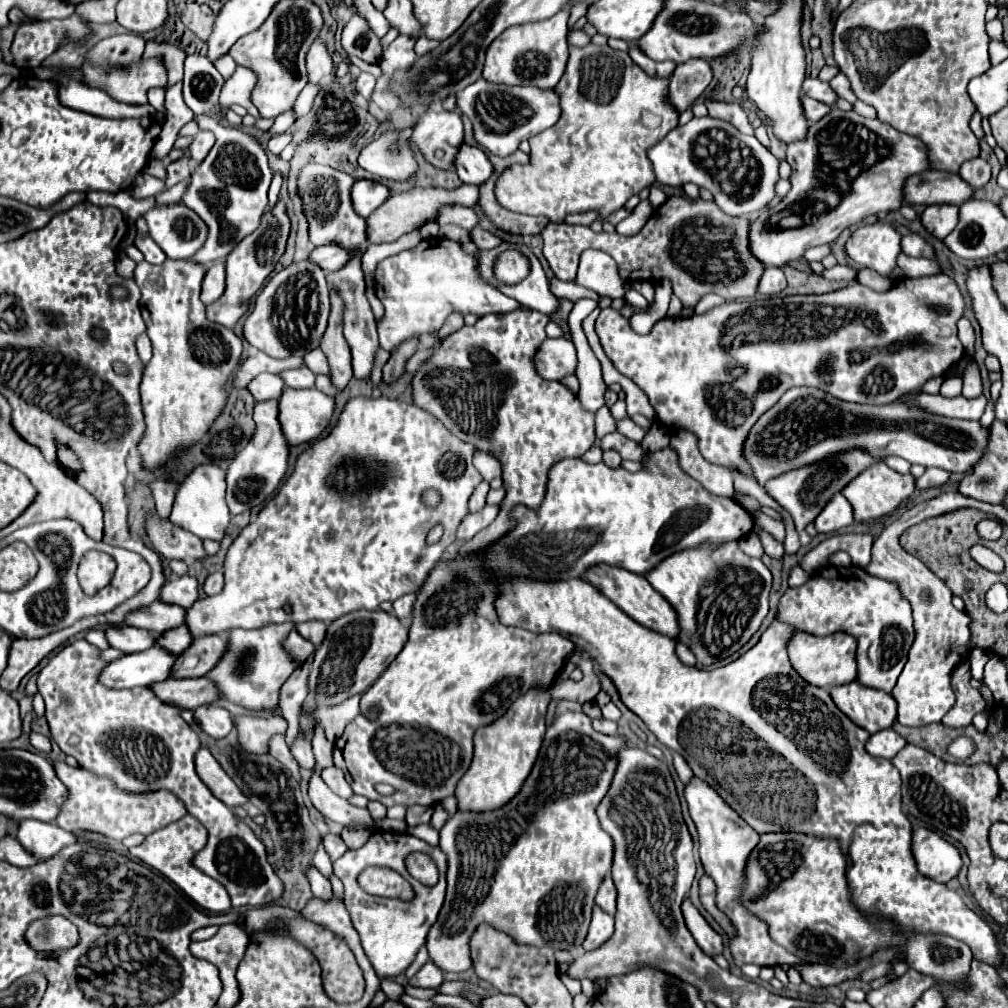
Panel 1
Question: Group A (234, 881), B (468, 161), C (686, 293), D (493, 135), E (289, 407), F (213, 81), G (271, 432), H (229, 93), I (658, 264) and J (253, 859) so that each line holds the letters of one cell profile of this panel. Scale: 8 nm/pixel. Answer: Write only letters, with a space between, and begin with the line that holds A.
A J
B
C I
D
E
F
G
H

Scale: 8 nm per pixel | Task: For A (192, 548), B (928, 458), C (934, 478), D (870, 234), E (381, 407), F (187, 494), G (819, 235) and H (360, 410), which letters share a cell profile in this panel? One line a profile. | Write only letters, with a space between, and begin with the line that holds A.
A
B
C
D
E H
F
G

